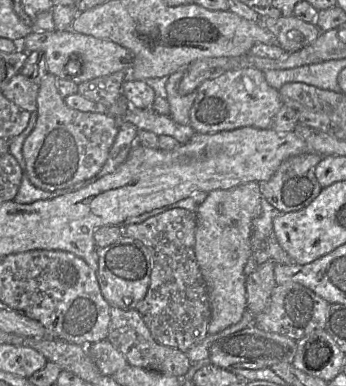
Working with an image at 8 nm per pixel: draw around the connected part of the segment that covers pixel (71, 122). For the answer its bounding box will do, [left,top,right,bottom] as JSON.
[22,73,118,191]

